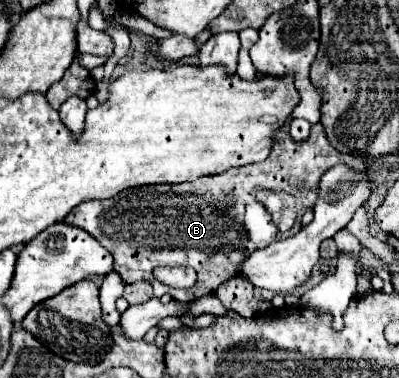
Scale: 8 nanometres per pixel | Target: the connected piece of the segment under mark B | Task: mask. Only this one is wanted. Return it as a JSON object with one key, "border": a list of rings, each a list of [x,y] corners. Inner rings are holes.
{"border":[[[320,123],[312,127],[312,137],[302,143],[292,141],[292,137],[280,129],[274,137],[272,155],[264,163],[228,169],[220,175],[200,177],[192,183],[134,187],[110,199],[82,203],[68,213],[62,223],[88,231],[100,245],[104,245],[114,257],[114,271],[124,283],[136,283],[140,279],[150,281],[156,297],[170,295],[176,301],[190,303],[216,291],[220,283],[230,279],[228,273],[234,273],[252,253],[248,247],[250,241],[246,237],[242,213],[246,201],[252,201],[254,189],[286,191],[300,197],[304,207],[314,207],[320,177],[340,161],[354,165],[348,155],[336,151],[328,143]],[[290,177],[298,177],[302,185],[290,187]],[[160,265],[192,267],[198,273],[198,281],[194,287],[182,291],[162,285],[152,277],[152,271]]]}

